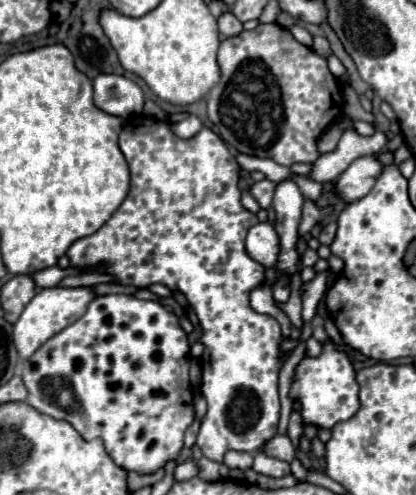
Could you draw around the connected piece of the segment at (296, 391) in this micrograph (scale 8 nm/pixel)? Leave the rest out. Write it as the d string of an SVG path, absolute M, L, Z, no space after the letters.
M329 340L323 344L319 356L305 356L297 368L295 378L289 388L289 398L301 406L303 424L313 424L317 428L333 428L339 422L349 420L359 410L359 384L355 380L355 368L349 356L335 348Z

